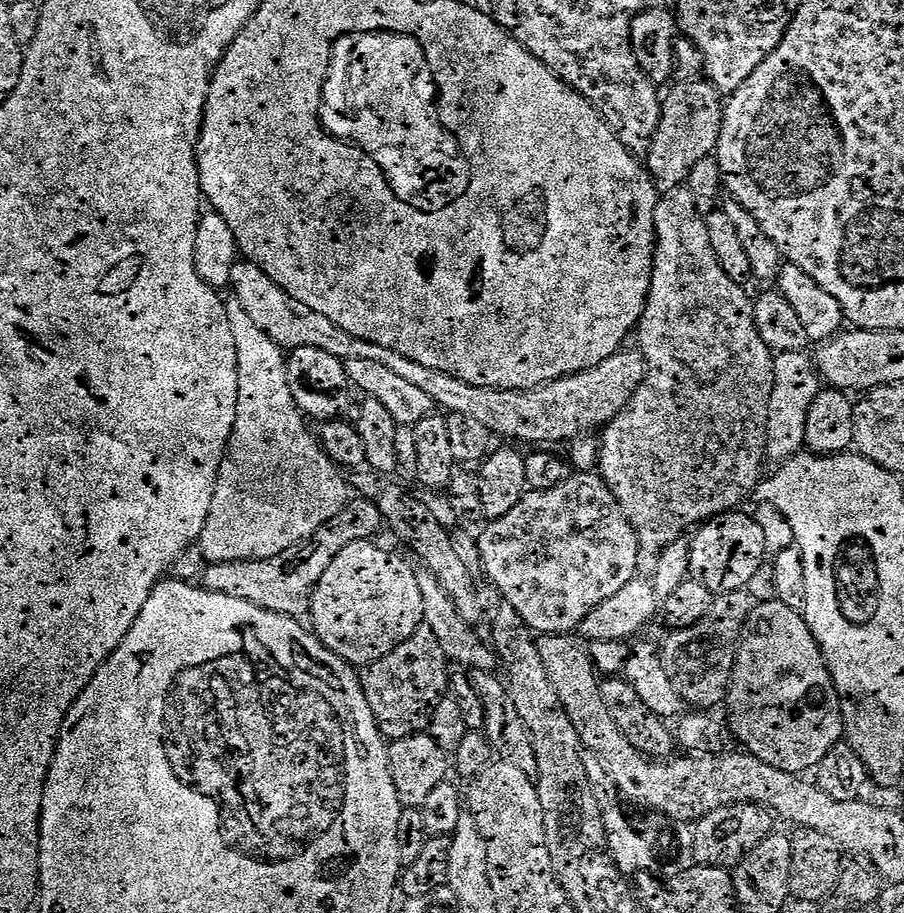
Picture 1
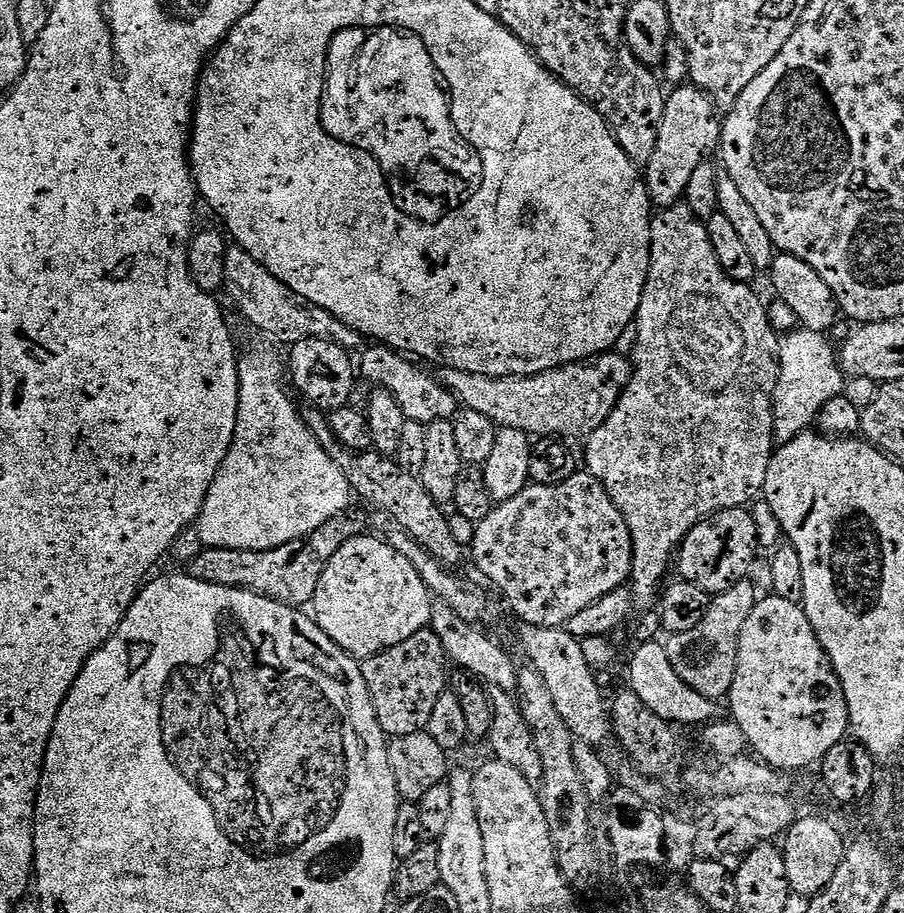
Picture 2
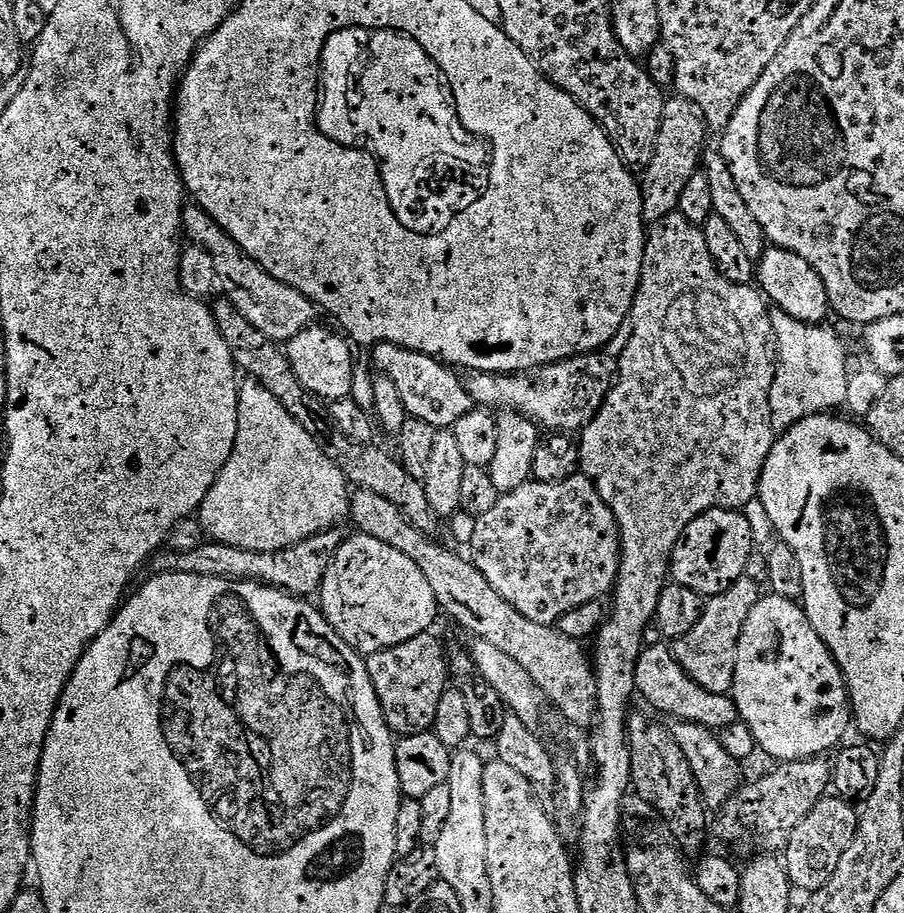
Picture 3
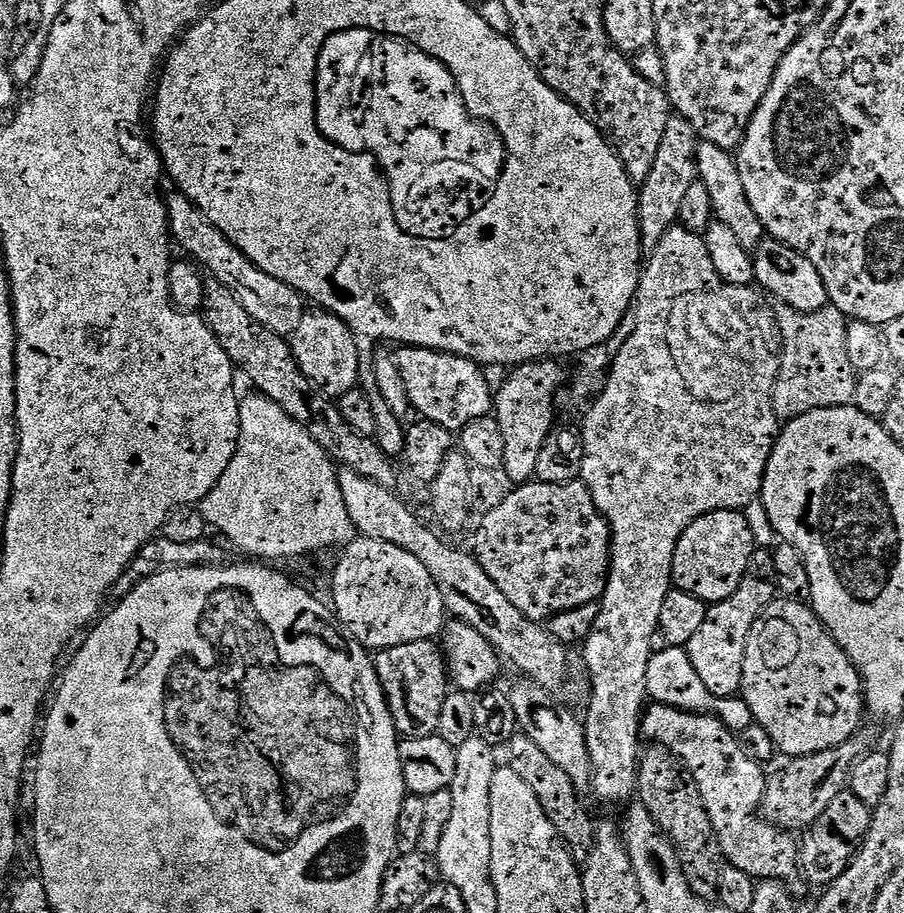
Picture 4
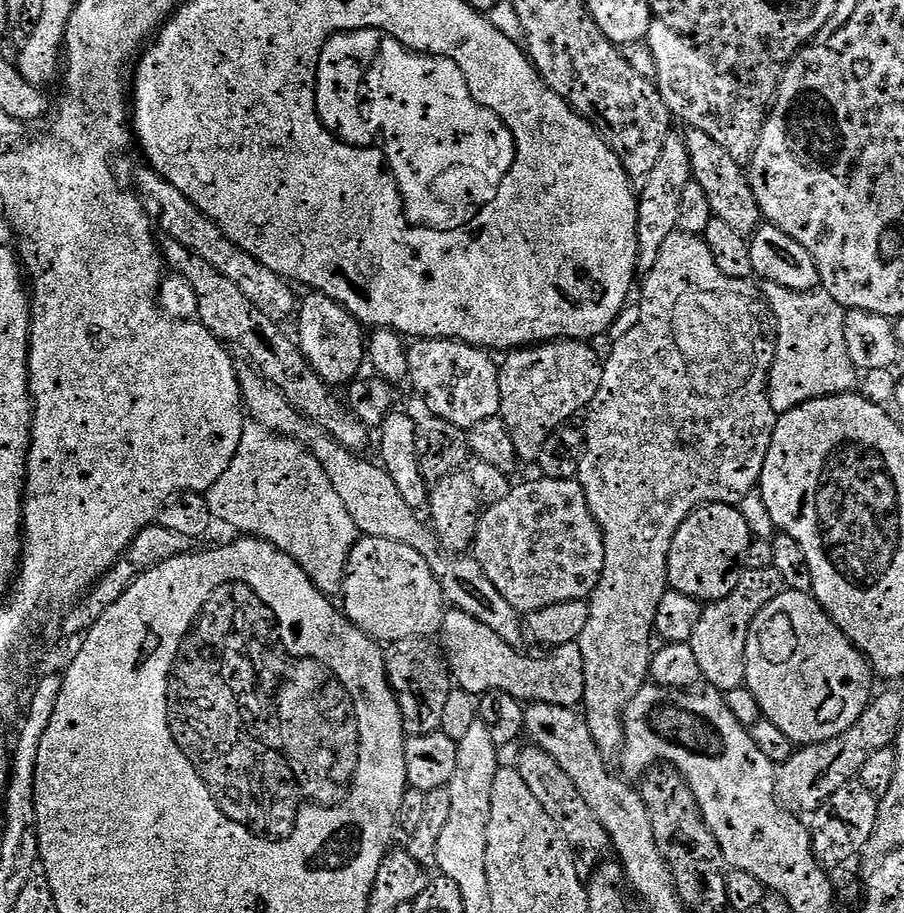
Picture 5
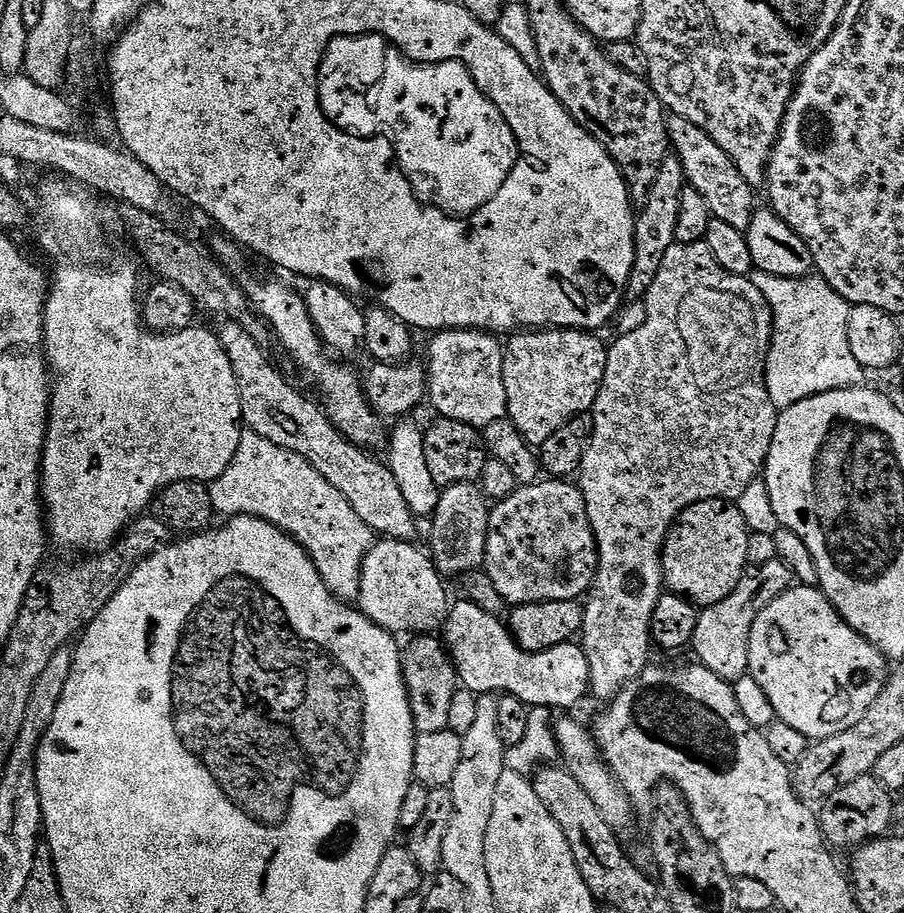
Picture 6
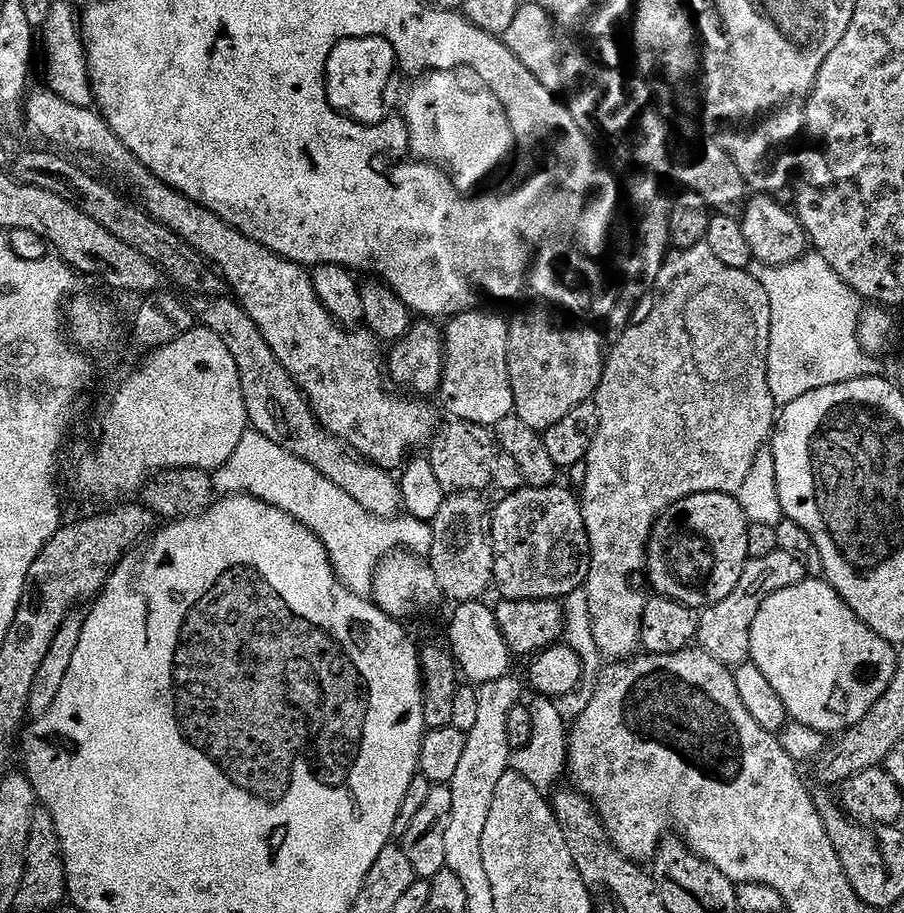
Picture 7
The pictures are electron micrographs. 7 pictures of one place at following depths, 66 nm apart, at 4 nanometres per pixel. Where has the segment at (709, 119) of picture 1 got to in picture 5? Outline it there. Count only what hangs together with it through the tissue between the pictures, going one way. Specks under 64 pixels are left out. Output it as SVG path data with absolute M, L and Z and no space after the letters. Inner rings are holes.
M670 134L663 143L661 157L652 164L651 172L641 183L638 192L638 255L637 267L642 270L650 269L657 261L658 253L666 242L669 234L677 231L680 202L686 185L692 180L689 151L686 150L681 135Z

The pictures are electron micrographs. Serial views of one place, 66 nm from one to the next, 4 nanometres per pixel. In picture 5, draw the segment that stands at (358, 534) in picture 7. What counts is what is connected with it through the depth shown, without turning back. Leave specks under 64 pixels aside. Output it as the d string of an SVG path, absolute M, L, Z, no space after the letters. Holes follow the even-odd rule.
M245 423L242 430L242 442L238 446L238 454L226 466L226 474L214 482L207 493L210 514L217 521L237 528L237 533L245 537L256 537L265 544L272 544L280 552L284 552L304 571L304 575L312 584L329 598L341 595L344 577L351 550L356 544L358 533L354 526L354 518L346 514L346 506L334 486L330 486L330 478L326 478L326 470L309 454L308 449L291 436L280 436L277 432L266 430L260 424Z

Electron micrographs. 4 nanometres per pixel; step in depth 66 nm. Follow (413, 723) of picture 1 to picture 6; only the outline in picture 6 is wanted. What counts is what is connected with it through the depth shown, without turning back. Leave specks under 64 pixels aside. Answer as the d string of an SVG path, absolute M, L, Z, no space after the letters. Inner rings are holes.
M432 634L413 637L401 653L404 685L417 733L440 733L448 730L449 709L459 687L459 679L451 657L441 639Z

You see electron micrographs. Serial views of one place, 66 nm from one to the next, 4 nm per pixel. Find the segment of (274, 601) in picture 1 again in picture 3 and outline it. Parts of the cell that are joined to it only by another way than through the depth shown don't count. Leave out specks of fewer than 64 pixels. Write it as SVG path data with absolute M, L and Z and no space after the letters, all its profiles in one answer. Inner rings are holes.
M343 527L328 528L325 532L314 534L297 544L286 546L277 552L255 552L242 550L238 546L226 546L219 542L206 542L198 550L173 552L161 550L152 555L150 568L153 573L181 572L199 576L217 576L227 580L258 580L273 588L281 588L291 596L312 598L321 590L325 569L331 563L338 550L343 546L346 532Z

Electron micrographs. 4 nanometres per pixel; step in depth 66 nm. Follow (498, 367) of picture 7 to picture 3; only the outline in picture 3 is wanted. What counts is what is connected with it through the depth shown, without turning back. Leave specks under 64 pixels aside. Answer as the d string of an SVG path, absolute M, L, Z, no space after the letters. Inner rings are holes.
M378 344L372 350L372 363L381 377L394 382L409 417L421 419L437 430L452 430L460 418L474 408L472 396L457 369L421 352L397 344Z

